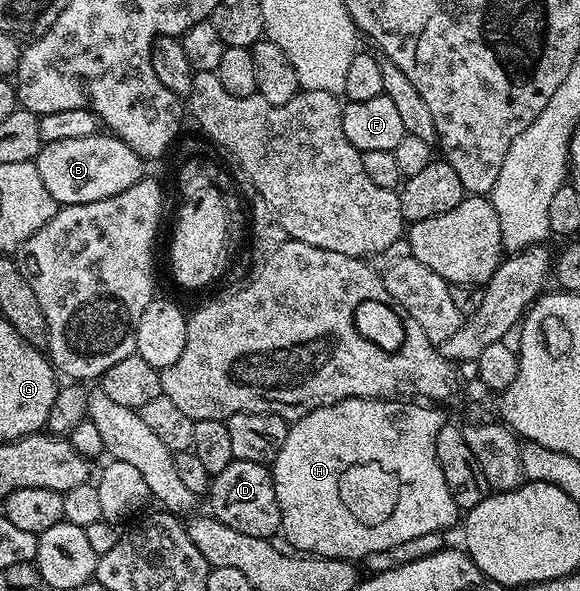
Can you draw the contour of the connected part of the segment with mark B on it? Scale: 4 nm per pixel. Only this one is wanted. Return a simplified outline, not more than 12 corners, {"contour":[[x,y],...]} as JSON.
{"contour":[[112,134],[45,144],[35,163],[61,206],[111,198],[143,178]]}

